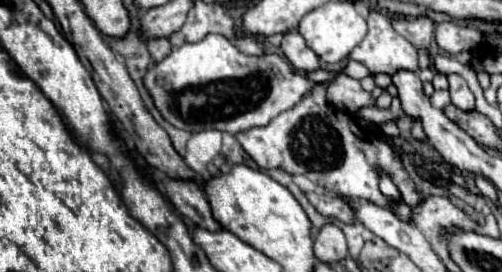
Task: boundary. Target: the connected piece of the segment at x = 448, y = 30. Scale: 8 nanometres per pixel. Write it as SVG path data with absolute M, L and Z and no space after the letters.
M442 22L436 26L436 42L442 50L450 54L458 54L462 50L472 50L480 44L482 32L468 24Z

